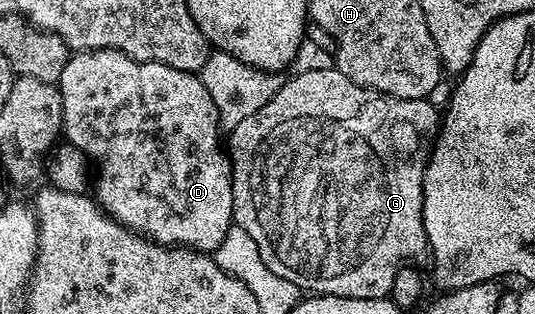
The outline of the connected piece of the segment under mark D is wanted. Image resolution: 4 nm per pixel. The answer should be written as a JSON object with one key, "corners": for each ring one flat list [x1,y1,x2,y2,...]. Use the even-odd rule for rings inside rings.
{"corners":[[100,49,99,51,79,51,71,54,70,60,64,65,64,73,60,73,56,84,64,113,62,114,62,135,65,142,76,145,86,155,87,159,96,164,96,187,98,195,96,202,107,215,118,223,123,223,130,231,172,247,188,247,191,251,204,251,212,253,217,249,228,229,234,223,234,206,232,205,232,173,230,172,230,156,224,150,224,143,218,140,220,124,216,113,216,101,208,89,204,89,201,78,193,71,172,69,172,65,159,63,141,63,119,51]]}

